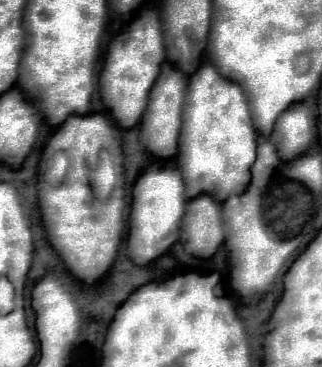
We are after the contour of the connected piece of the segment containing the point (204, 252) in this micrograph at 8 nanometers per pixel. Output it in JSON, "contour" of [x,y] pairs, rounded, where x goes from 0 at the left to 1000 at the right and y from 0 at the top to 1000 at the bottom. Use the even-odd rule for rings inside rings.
{"contour":[[[618,529],[587,545],[562,610],[568,676],[618,703],[655,703],[693,659],[680,550],[655,529]]]}

